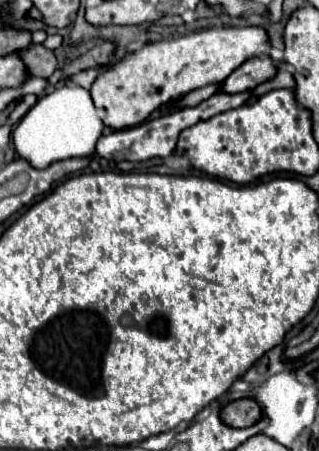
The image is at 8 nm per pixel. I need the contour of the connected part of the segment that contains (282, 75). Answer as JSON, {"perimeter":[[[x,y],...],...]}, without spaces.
{"perimeter":[[[276,61],[276,69],[278,71],[272,79],[268,79],[268,81],[264,81],[264,83],[260,83],[252,89],[252,97],[260,97],[260,95],[264,95],[272,89],[280,89],[280,87],[288,87],[288,89],[294,87],[294,77],[292,77],[294,69],[288,63],[282,63],[282,61]]]}

